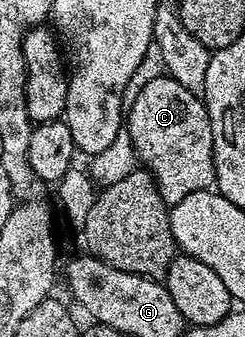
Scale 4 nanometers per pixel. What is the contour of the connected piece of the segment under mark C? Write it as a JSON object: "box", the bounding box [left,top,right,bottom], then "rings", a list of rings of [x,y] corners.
{"box":[126,74,216,206],"rings":[[[167,74],[135,89],[134,95],[136,97],[133,100],[131,97],[126,108],[126,140],[136,152],[137,161],[156,179],[156,189],[165,204],[173,206],[182,202],[182,198],[188,194],[211,189],[216,182],[214,138],[203,99],[197,93],[186,90],[182,82]]]}

